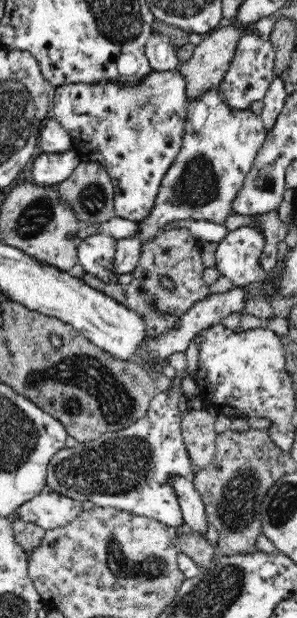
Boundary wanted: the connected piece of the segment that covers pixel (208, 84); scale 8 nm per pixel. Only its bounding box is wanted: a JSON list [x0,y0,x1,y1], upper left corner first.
[178,24,245,100]

